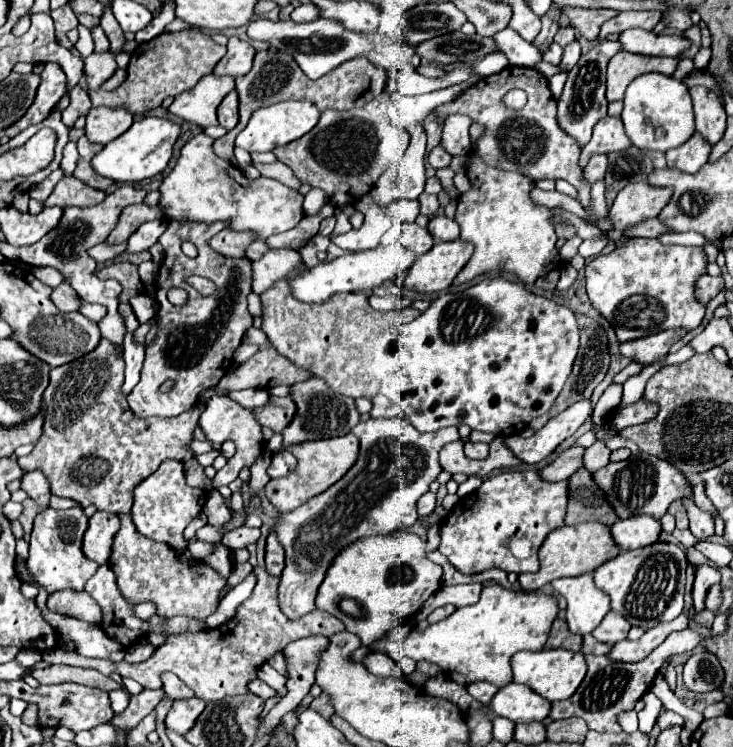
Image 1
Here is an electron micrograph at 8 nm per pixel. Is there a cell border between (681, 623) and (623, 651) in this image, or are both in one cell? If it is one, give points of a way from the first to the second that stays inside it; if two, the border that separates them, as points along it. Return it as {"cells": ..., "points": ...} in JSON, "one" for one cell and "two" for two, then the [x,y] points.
{"cells":"one","points":[[648,638]]}

